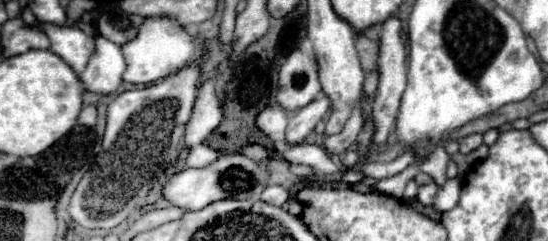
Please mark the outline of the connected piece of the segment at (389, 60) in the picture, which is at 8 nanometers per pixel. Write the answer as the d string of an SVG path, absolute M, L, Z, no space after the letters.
M389 17L383 25L381 25L381 49L379 49L379 89L373 101L373 121L377 125L375 129L375 137L373 143L375 145L385 145L387 137L389 137L389 129L395 123L395 117L399 113L399 105L401 105L401 97L407 85L407 53L405 53L405 45L399 37L401 31L401 21L397 17Z

